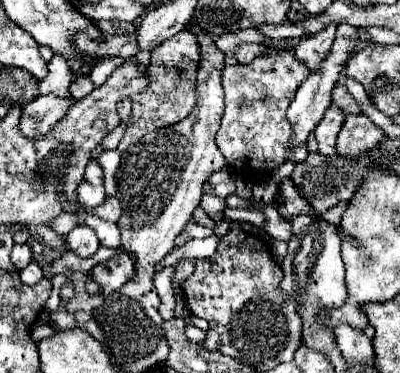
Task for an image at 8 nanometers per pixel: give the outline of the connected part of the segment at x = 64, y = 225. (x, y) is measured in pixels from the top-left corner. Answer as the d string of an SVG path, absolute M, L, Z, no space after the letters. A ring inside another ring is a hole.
M63 212L61 218L55 218L53 222L49 222L49 228L55 230L57 234L65 236L65 234L67 234L75 224L77 224L77 220L79 220L77 214L67 214L67 212Z

